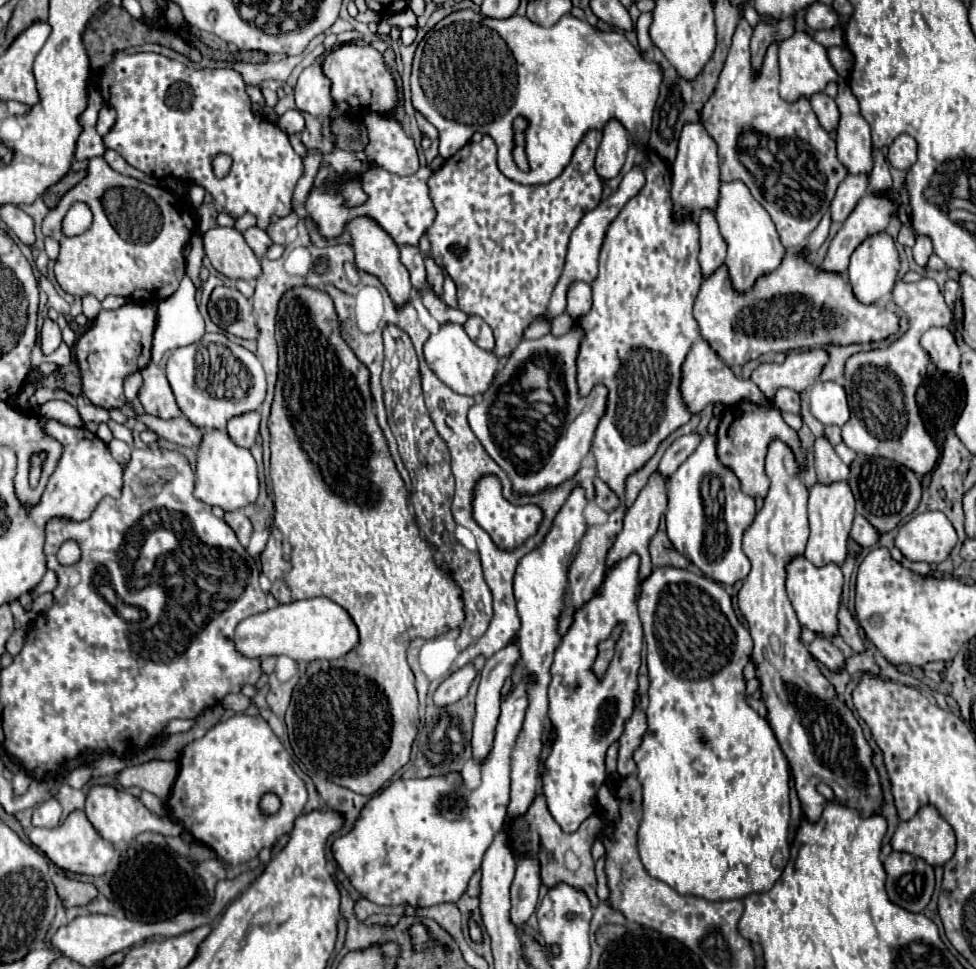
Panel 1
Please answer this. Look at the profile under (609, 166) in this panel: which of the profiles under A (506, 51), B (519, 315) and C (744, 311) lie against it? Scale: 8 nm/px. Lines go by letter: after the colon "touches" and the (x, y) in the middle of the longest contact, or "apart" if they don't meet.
A: touches (617, 120)
B: touches (595, 157)
C: apart

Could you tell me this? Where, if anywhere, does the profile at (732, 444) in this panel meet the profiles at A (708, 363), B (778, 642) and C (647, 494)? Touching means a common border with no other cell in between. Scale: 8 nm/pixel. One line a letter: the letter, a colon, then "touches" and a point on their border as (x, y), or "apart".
A: touches (752, 403)
B: touches (765, 457)
C: apart

